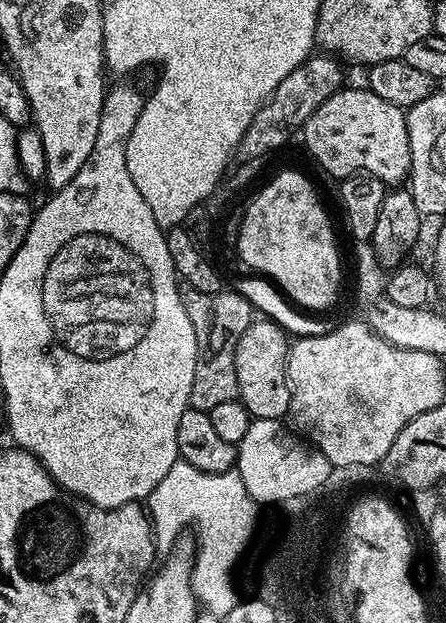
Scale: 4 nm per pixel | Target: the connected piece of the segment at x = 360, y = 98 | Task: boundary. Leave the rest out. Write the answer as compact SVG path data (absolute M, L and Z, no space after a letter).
M342 87L331 98L327 98L311 114L305 123L303 137L309 147L311 155L317 159L317 164L325 172L337 176L338 181L343 181L348 176L367 175L379 178L387 186L397 186L409 179L411 166L411 142L407 136L407 122L405 121L406 109L391 106L391 102L383 102L379 94L370 92L368 88Z

